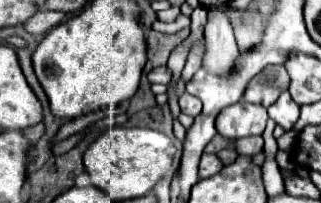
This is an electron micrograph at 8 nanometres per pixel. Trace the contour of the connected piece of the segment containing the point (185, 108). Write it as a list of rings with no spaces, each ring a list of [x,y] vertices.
[[[184,92],[184,94],[180,96],[180,110],[182,110],[184,114],[198,116],[198,114],[200,114],[200,110],[202,110],[202,102],[200,102],[198,98],[194,98],[192,94]]]

